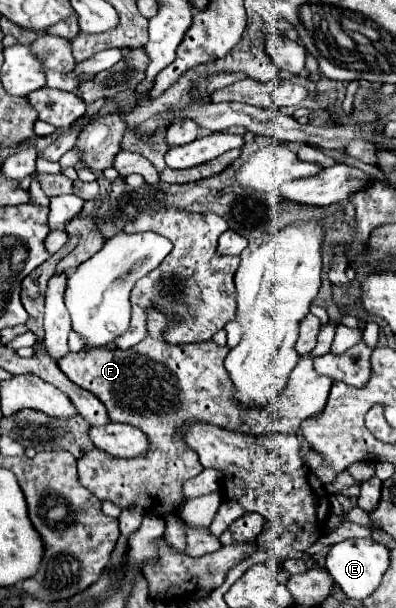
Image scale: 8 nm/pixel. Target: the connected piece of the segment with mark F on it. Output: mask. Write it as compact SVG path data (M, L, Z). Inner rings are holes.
M149 310L149 338L139 342L137 346L129 350L81 350L81 352L69 352L65 358L61 358L61 372L77 386L93 392L107 408L109 418L113 422L127 422L135 424L145 434L149 434L149 440L153 442L151 454L145 454L145 458L113 458L97 448L89 450L83 454L77 462L79 468L79 480L85 488L89 488L99 500L111 500L119 508L131 508L131 506L141 506L147 514L165 518L175 516L181 518L181 506L185 502L183 498L183 482L195 478L203 466L193 450L189 450L181 438L177 436L177 426L185 422L185 418L197 418L203 422L213 422L217 426L229 428L229 430L239 430L239 432L249 432L249 434L271 434L271 432L295 432L301 428L301 422L307 418L317 416L323 412L325 402L329 398L329 390L333 380L317 376L313 370L313 356L303 354L299 356L297 366L289 374L289 382L283 390L281 396L277 396L271 404L267 406L243 406L235 398L233 392L233 382L229 378L229 372L225 370L225 356L229 354L229 348L221 348L213 342L203 342L197 346L169 346L167 342L161 342L161 330L165 330L167 318L159 310Z

